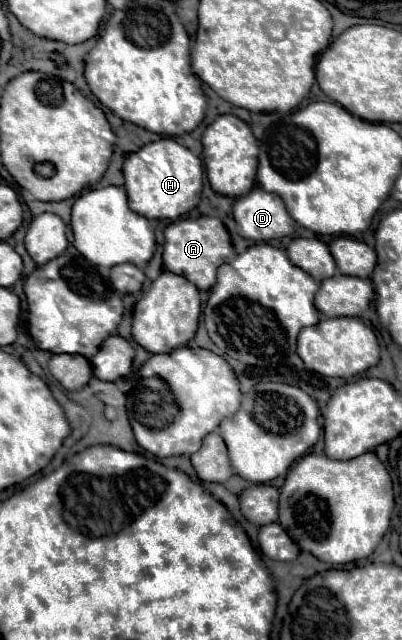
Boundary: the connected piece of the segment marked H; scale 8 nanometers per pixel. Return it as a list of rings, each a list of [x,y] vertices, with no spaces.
[[[160,139],[130,153],[124,161],[124,177],[132,211],[148,219],[178,219],[194,209],[202,195],[202,163],[190,149],[174,139]]]

